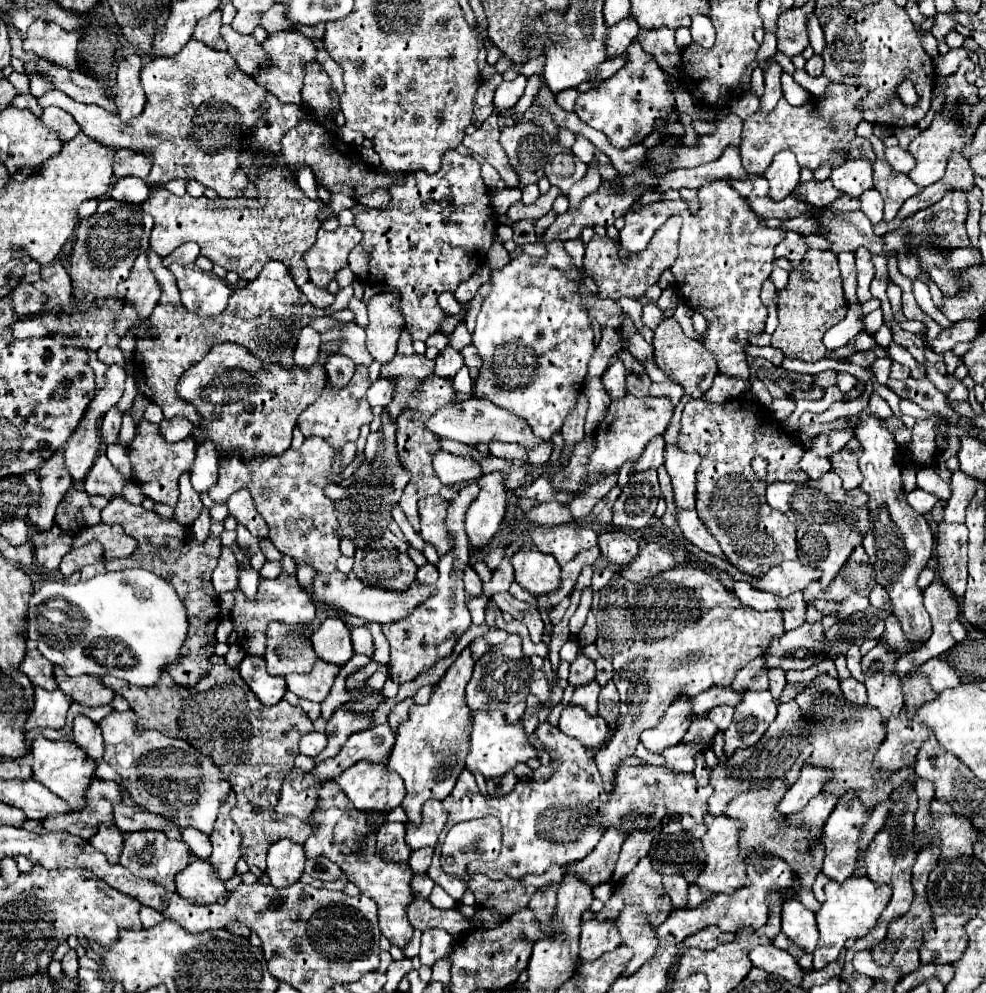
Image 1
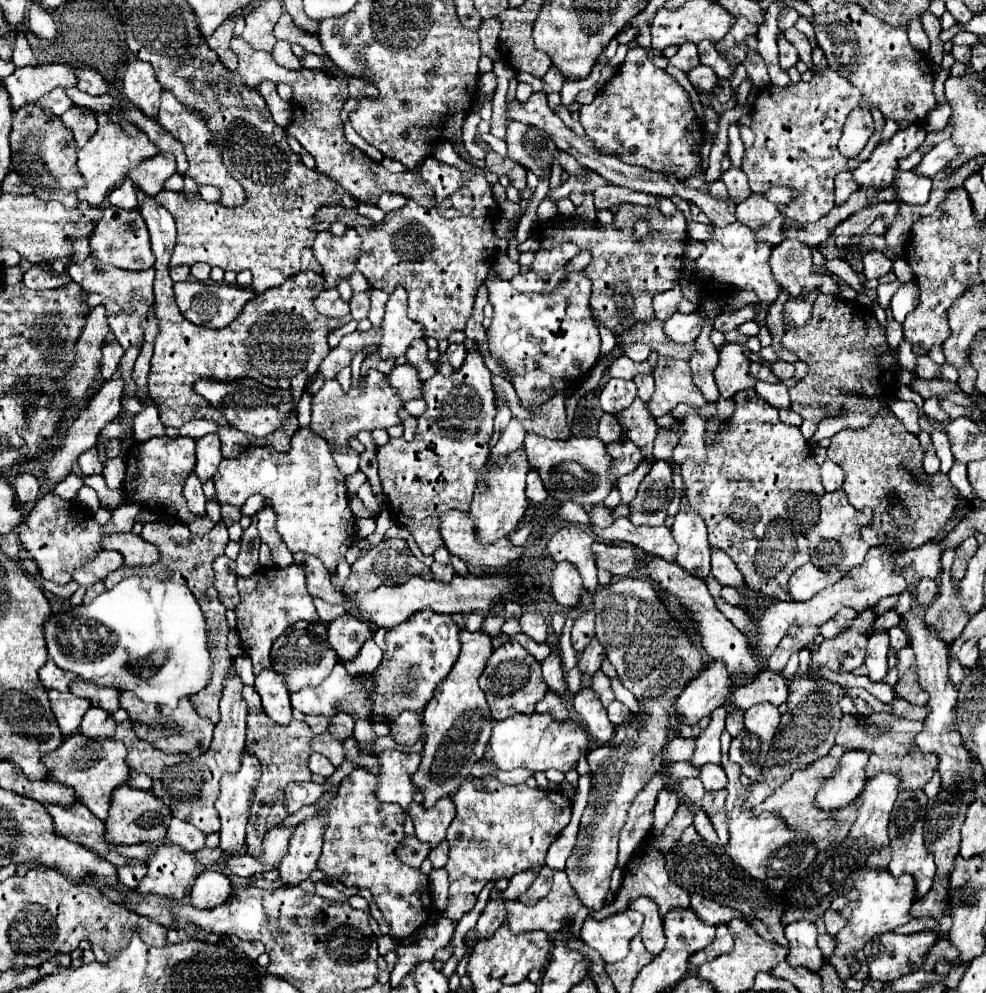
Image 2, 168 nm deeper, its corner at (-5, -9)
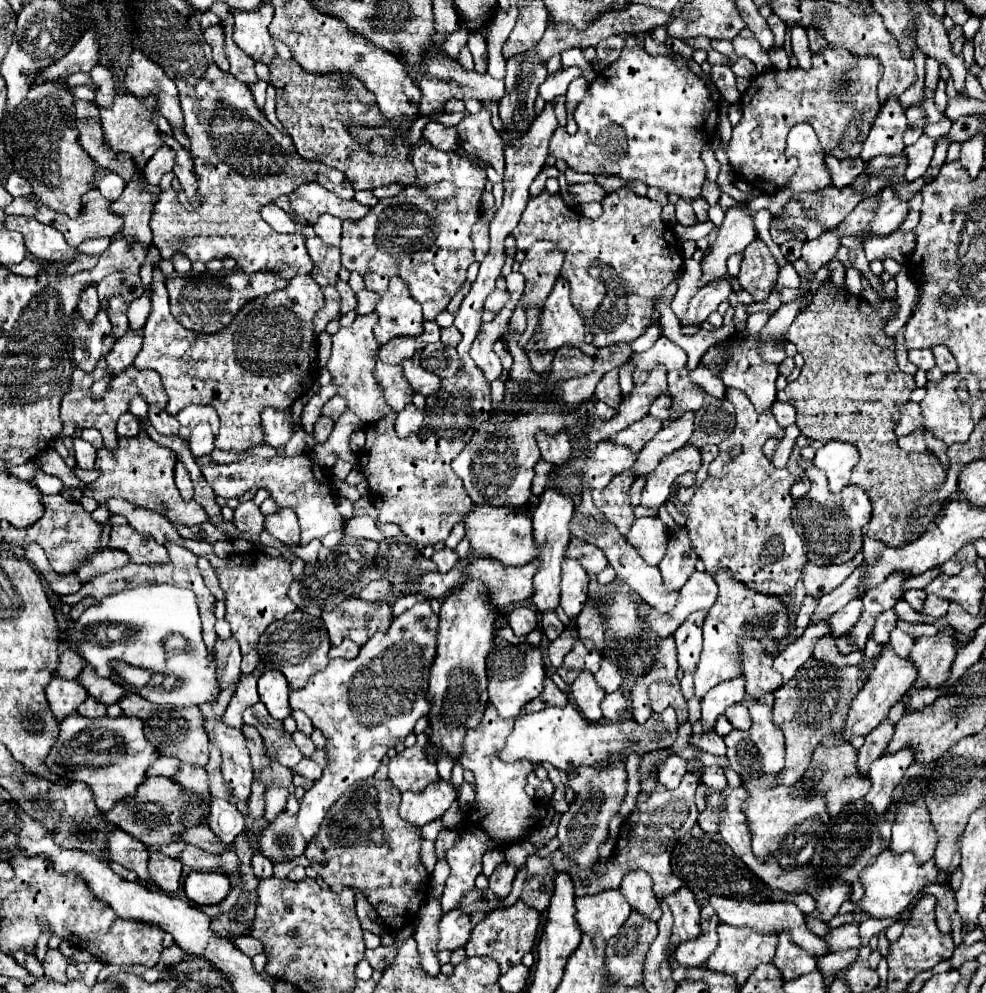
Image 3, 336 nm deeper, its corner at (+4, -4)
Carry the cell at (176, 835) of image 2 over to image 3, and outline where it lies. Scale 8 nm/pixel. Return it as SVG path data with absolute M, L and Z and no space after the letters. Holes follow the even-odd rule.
M197 824L193 828L185 828L177 834L183 842L187 844L193 844L197 848L203 848L211 854L221 854L223 852L223 844L217 840L217 836L209 830L207 824Z

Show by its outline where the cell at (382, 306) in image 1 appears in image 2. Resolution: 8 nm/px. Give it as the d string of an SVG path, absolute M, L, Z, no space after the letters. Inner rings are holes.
M396 287L396 291L388 297L386 313L382 321L384 335L382 335L382 345L378 349L382 359L388 359L392 355L394 357L404 355L414 339L424 337L422 325L408 319L406 315L406 301L408 301L406 289L402 287Z

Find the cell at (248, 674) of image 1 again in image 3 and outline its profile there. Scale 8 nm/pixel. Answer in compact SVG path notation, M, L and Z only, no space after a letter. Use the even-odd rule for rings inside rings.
M265 670L259 676L259 698L267 706L269 714L277 720L285 720L291 714L289 708L289 686L281 672Z

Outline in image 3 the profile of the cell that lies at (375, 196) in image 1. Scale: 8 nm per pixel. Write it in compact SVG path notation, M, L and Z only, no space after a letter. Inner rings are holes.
M387 184L387 186L381 186L381 188L375 188L373 194L383 200L383 198L391 198L391 196L397 196L405 186L403 184Z

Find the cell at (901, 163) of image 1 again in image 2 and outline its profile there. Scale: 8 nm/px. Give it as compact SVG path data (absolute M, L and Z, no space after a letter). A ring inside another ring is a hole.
M950 139L938 143L936 147L932 147L924 155L924 159L920 161L920 165L916 167L916 173L922 173L926 177L934 177L938 171L942 171L942 167L948 165L948 161L952 157L956 157L956 151L958 151L958 147Z

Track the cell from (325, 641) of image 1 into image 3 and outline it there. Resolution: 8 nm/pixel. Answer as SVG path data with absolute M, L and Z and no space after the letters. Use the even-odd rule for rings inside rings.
M347 598L331 612L323 614L331 644L337 646L345 638L363 646L373 632L383 632L391 624L391 606L387 602L365 602Z

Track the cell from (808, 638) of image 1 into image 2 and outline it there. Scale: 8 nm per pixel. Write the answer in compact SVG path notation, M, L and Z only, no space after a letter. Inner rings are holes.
M874 607L862 611L846 633L838 635L832 641L824 641L816 653L812 653L812 665L830 667L832 671L852 671L864 663L868 637L874 631L874 621L878 613Z

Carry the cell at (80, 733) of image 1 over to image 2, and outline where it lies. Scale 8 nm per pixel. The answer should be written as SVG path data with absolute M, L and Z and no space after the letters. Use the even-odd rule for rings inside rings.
M90 707L82 719L80 731L86 733L86 737L112 737L114 735L114 719L108 711Z

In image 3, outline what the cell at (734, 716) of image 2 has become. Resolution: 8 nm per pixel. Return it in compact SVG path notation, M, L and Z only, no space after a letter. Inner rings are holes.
M733 704L733 706L729 706L729 708L725 710L725 716L727 716L727 720L731 722L731 726L737 728L737 730L747 730L747 728L751 728L751 718L749 718L749 712L747 712L747 708L745 708L743 704Z

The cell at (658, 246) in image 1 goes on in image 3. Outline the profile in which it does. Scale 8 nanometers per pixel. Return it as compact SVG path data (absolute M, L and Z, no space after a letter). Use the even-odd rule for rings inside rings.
M625 186L617 192L607 194L601 204L603 214L597 220L589 220L583 214L577 214L577 210L567 208L561 196L551 196L545 190L543 194L529 198L521 222L511 232L517 240L519 250L527 250L535 242L546 240L555 242L557 248L565 252L561 276L571 284L571 302L581 314L585 326L591 328L595 348L611 346L617 342L633 342L635 338L639 338L653 322L655 298L667 288L669 282L677 280L683 266L679 240L675 238L671 226L661 220L663 206L659 202L641 198Z

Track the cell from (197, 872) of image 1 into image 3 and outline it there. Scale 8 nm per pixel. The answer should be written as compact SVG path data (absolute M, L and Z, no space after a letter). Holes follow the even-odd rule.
M191 872L183 890L195 906L219 904L231 890L231 882L223 872Z

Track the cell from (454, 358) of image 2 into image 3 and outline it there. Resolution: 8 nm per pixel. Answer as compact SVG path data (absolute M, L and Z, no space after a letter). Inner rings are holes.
M455 326L445 328L445 330L441 330L441 342L443 342L445 346L457 346L457 344L461 342L461 334L457 332Z

